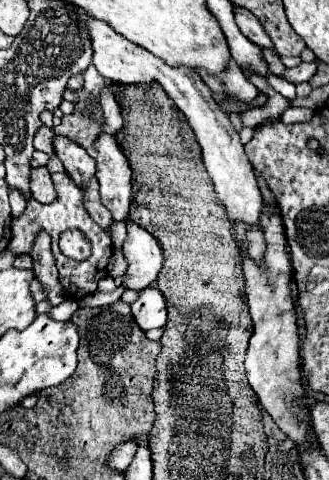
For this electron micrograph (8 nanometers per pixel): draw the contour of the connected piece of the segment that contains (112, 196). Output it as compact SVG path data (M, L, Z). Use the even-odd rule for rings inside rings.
M101 134L93 146L87 150L89 156L95 158L97 162L97 180L99 180L99 196L105 208L111 210L113 220L127 220L129 214L129 206L131 206L131 168L129 162L125 158L125 154L121 152L115 136L109 134Z

